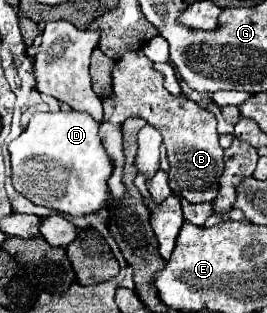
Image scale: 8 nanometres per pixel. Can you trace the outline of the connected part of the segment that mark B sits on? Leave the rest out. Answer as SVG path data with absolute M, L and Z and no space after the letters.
M128 50L116 60L112 70L112 104L104 104L104 118L122 124L126 118L138 116L160 130L168 160L170 160L170 188L188 202L212 202L218 194L218 180L224 172L222 148L218 144L216 118L192 100L180 100L164 88L164 76L154 70L152 62L142 50Z

